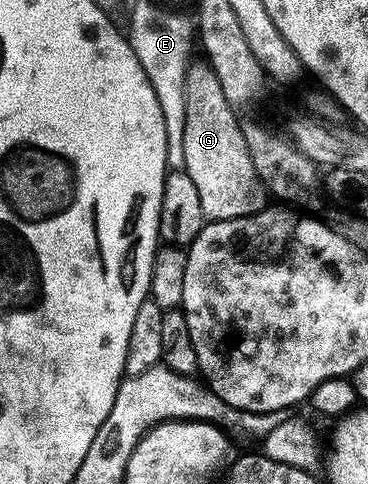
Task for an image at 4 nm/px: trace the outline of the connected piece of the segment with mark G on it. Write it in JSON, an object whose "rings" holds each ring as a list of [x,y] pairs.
{"rings":[[[190,62],[186,69],[185,97],[186,124],[183,125],[183,170],[190,175],[192,184],[199,191],[199,202],[206,220],[238,219],[248,215],[258,215],[266,210],[267,190],[265,184],[257,176],[255,165],[251,161],[251,153],[247,149],[247,141],[243,137],[242,120],[237,120],[238,112],[223,97],[223,85],[219,85],[219,77],[210,69],[208,62]]]}

